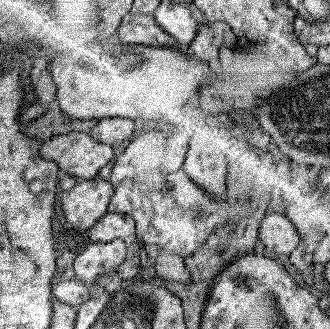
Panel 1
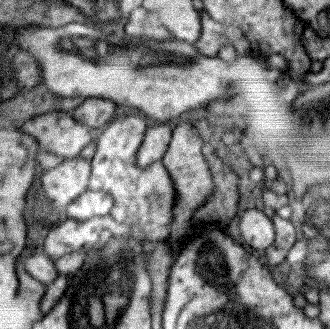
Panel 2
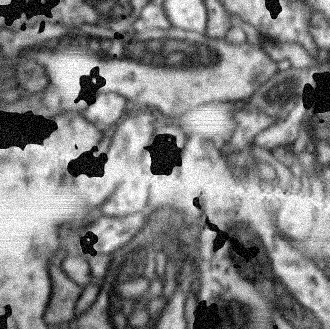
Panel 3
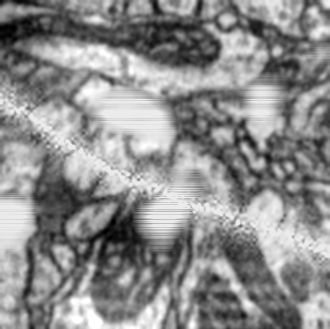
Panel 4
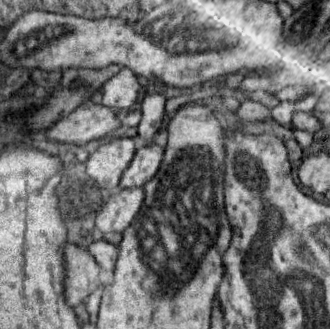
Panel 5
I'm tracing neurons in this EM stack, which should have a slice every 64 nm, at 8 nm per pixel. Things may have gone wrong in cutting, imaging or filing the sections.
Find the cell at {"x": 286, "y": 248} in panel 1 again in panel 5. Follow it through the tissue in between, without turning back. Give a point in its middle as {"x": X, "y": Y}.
{"x": 317, "y": 172}

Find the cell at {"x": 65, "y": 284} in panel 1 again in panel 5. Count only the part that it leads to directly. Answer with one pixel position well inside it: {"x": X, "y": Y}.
{"x": 106, "y": 254}

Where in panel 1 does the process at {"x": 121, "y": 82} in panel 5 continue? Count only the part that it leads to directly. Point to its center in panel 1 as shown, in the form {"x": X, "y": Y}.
{"x": 109, "y": 132}

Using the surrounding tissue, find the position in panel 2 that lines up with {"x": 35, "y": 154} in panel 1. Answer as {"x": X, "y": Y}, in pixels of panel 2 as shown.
{"x": 20, "y": 129}

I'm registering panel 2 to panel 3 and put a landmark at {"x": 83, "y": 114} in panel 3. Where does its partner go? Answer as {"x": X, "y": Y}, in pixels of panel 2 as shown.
{"x": 69, "y": 115}

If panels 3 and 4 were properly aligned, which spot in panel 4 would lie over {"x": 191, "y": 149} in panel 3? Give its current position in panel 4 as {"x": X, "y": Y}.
{"x": 180, "y": 136}

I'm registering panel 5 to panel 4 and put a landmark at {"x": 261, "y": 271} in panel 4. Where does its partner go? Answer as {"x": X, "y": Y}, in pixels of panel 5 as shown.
{"x": 300, "y": 236}

